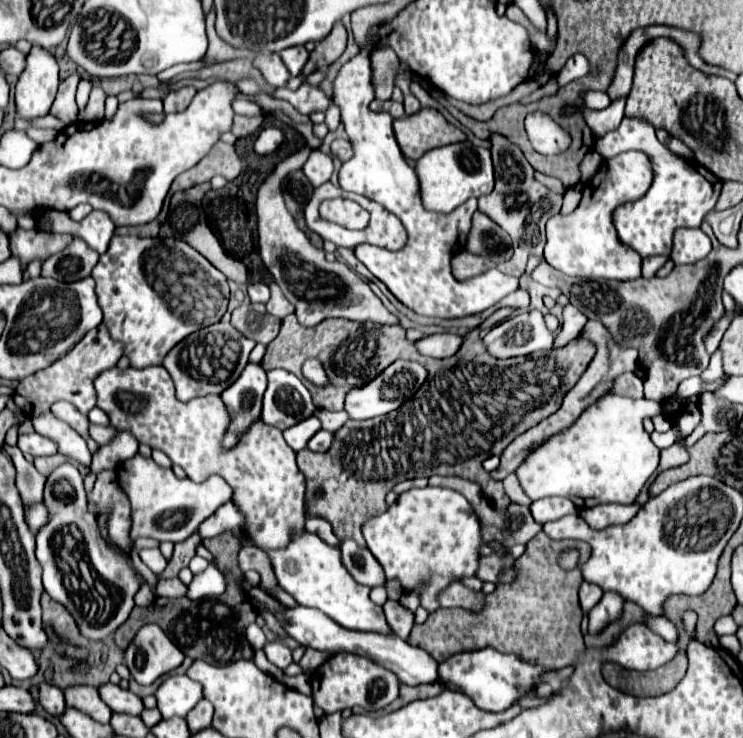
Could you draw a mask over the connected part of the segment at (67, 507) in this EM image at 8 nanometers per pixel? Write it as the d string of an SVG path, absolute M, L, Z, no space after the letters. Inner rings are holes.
M62 463L48 475L46 487L44 487L44 501L46 501L48 511L52 511L52 519L44 527L44 531L40 531L36 535L36 557L42 565L42 585L48 591L48 595L70 611L70 615L76 619L76 625L78 625L82 637L86 637L90 641L100 641L100 639L106 639L108 635L112 635L128 619L128 615L134 607L134 595L140 589L140 577L134 571L134 567L130 565L130 561L126 561L124 557L114 553L102 539L96 517L92 513L88 513L88 509L86 509L86 493L84 493L82 481L84 479L82 479L78 467L72 463ZM60 479L66 479L72 487L68 491L70 501L62 501L54 495L54 485ZM60 553L64 553L64 555L66 553L68 555L84 553L84 583L80 583L76 587L76 591L78 591L76 597L70 595L70 591L64 583L64 573L58 565Z

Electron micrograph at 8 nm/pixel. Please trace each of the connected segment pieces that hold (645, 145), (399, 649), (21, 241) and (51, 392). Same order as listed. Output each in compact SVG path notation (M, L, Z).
M624 117L618 129L608 131L596 143L596 151L604 159L616 157L618 153L628 151L628 149L640 149L650 155L652 165L654 165L654 183L642 199L626 203L616 209L614 213L616 231L628 247L640 253L640 257L670 255L674 231L680 227L700 227L704 215L718 201L722 181L700 163L674 155L666 145L662 145L656 139L654 125L640 117Z
M250 593L250 597L252 597L252 603L256 603L256 607L264 607L264 609L274 611L278 615L280 623L284 625L284 629L288 631L288 635L294 637L300 645L306 645L306 647L312 647L312 649L318 649L318 651L326 651L326 653L348 651L348 653L366 655L368 659L372 659L376 663L380 663L382 667L388 667L390 671L394 671L404 685L422 685L422 683L436 683L438 681L438 663L436 663L436 659L432 659L432 655L426 653L424 649L412 647L396 635L350 631L350 629L340 627L338 623L332 623L332 619L328 619L322 611L308 609L308 607L284 609L276 599L268 597L266 593Z
M16 227L16 231L12 231L8 239L10 239L12 257L18 257L22 263L22 271L26 271L30 261L34 259L44 261L50 255L68 247L68 243L74 241L74 235L72 233L46 233L42 229L26 231L22 227Z
M106 325L94 327L68 355L60 357L56 363L52 363L44 371L38 371L38 373L32 373L32 375L20 379L18 387L16 387L16 393L14 393L14 403L30 419L38 417L38 415L44 415L46 411L50 411L52 403L56 403L56 401L68 401L68 403L76 405L76 409L80 413L86 415L92 407L96 407L94 379L102 371L112 369L118 363L120 357L122 357L122 345L116 343L108 335Z

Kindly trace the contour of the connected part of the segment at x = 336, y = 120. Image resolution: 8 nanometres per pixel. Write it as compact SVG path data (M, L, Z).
M330 105L330 107L326 109L326 119L324 119L324 123L326 123L326 127L328 127L330 131L334 131L334 129L340 125L340 113L338 113L338 107L336 107L336 105Z

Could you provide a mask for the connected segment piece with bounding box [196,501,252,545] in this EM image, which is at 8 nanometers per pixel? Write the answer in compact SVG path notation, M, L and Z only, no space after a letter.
M230 501L224 503L224 507L220 507L212 517L208 517L208 521L202 521L196 533L202 537L214 537L224 531L234 531L236 535L240 535L242 545L252 545L252 541L248 541L242 533L242 515L234 511L234 503Z

